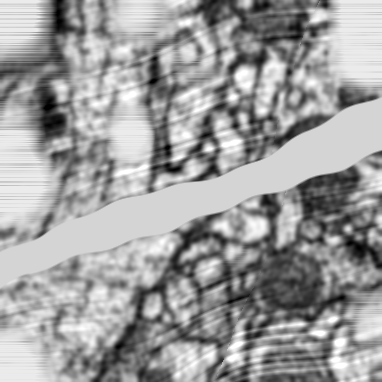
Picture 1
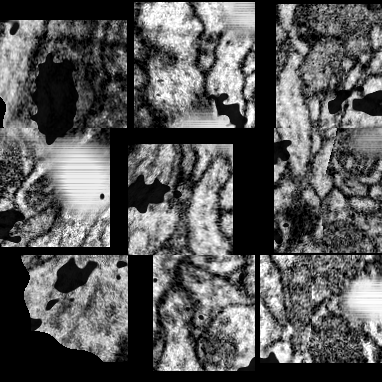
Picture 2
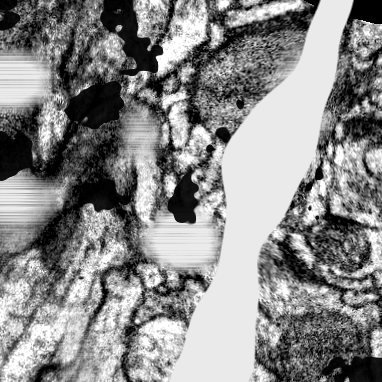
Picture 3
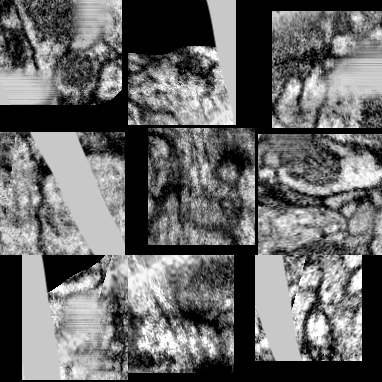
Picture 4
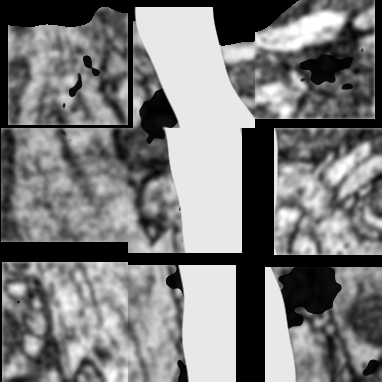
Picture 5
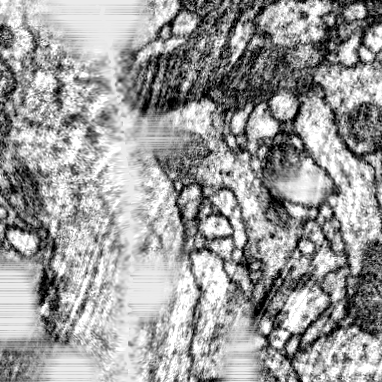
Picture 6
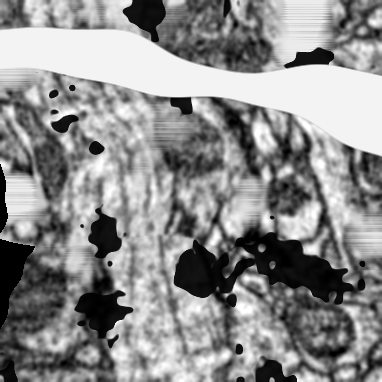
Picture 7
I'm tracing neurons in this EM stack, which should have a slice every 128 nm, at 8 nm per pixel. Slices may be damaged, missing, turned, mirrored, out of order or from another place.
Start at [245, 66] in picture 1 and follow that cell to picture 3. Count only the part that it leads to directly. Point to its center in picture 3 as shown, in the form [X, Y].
[203, 178]

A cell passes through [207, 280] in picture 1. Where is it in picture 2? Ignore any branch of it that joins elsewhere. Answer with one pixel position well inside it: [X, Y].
[213, 248]

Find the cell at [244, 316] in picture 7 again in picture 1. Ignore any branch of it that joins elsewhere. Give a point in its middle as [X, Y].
[176, 381]

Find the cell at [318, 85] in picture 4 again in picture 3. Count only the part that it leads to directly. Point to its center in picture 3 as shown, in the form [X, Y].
[315, 196]

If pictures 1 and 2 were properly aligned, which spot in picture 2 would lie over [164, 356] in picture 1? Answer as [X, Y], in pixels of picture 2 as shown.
[227, 324]

